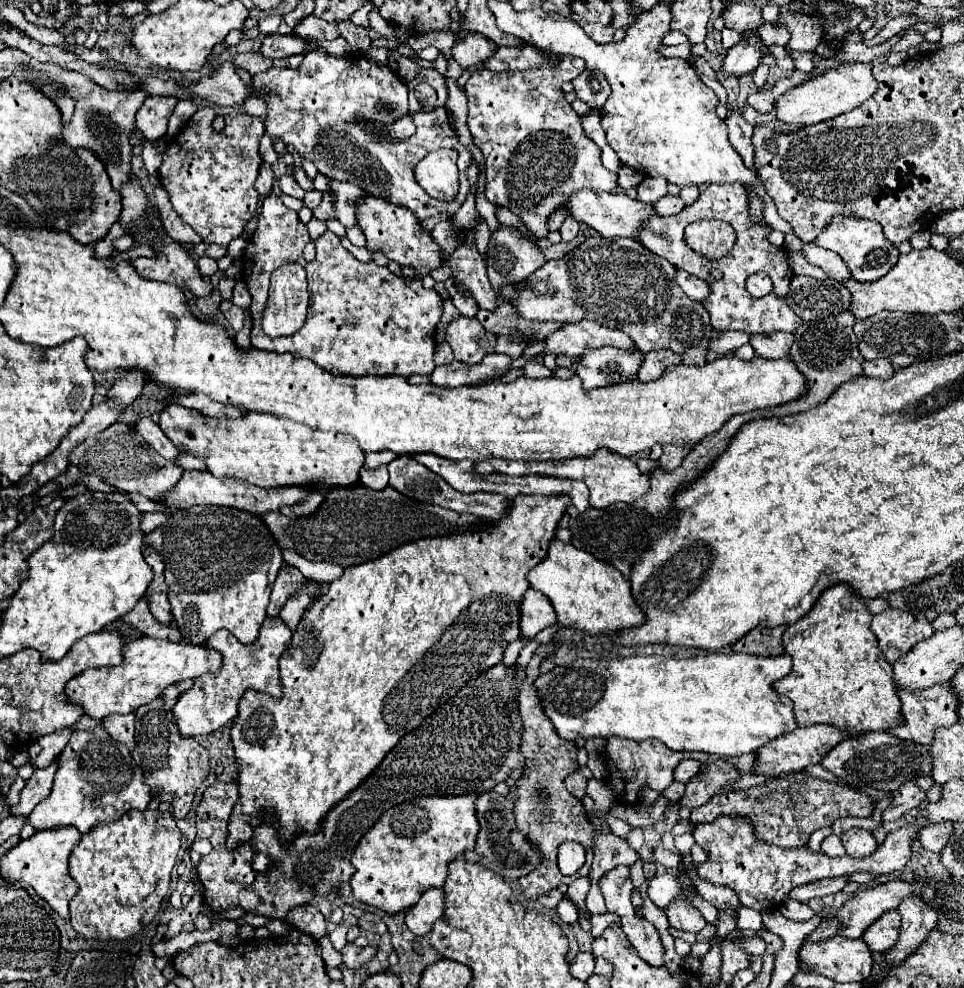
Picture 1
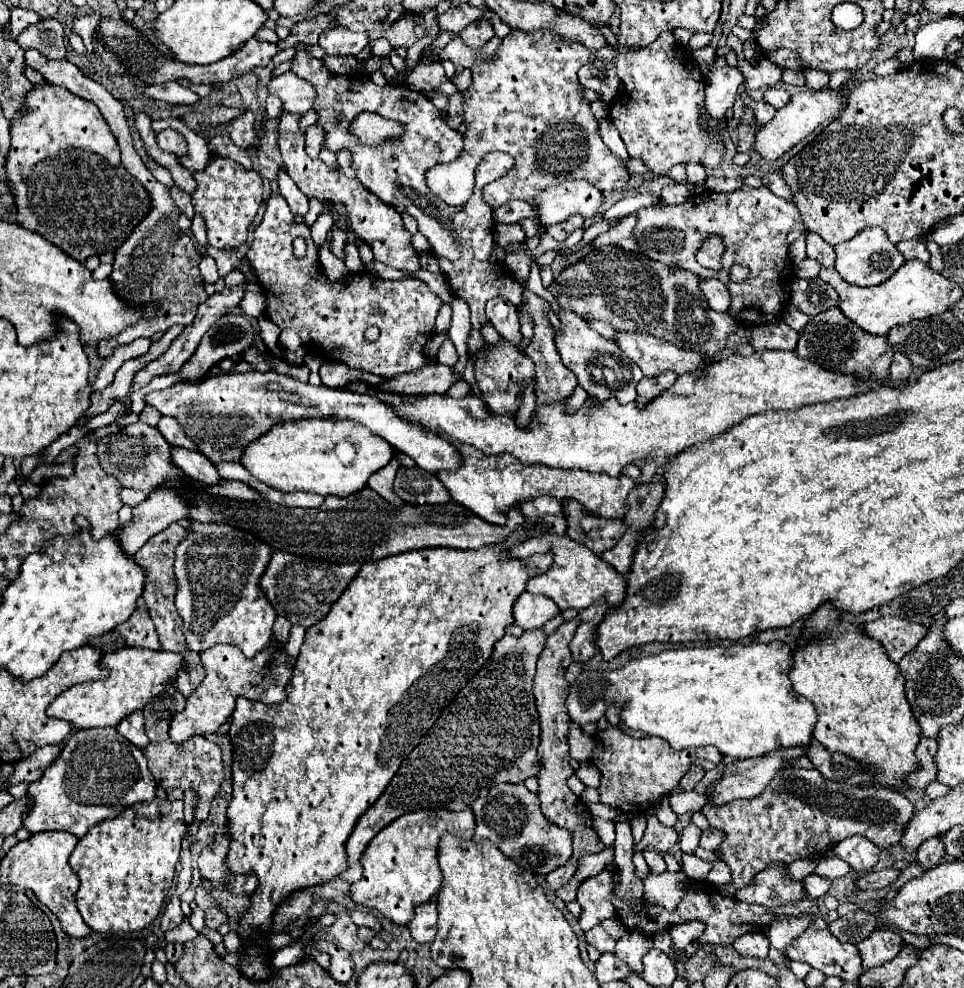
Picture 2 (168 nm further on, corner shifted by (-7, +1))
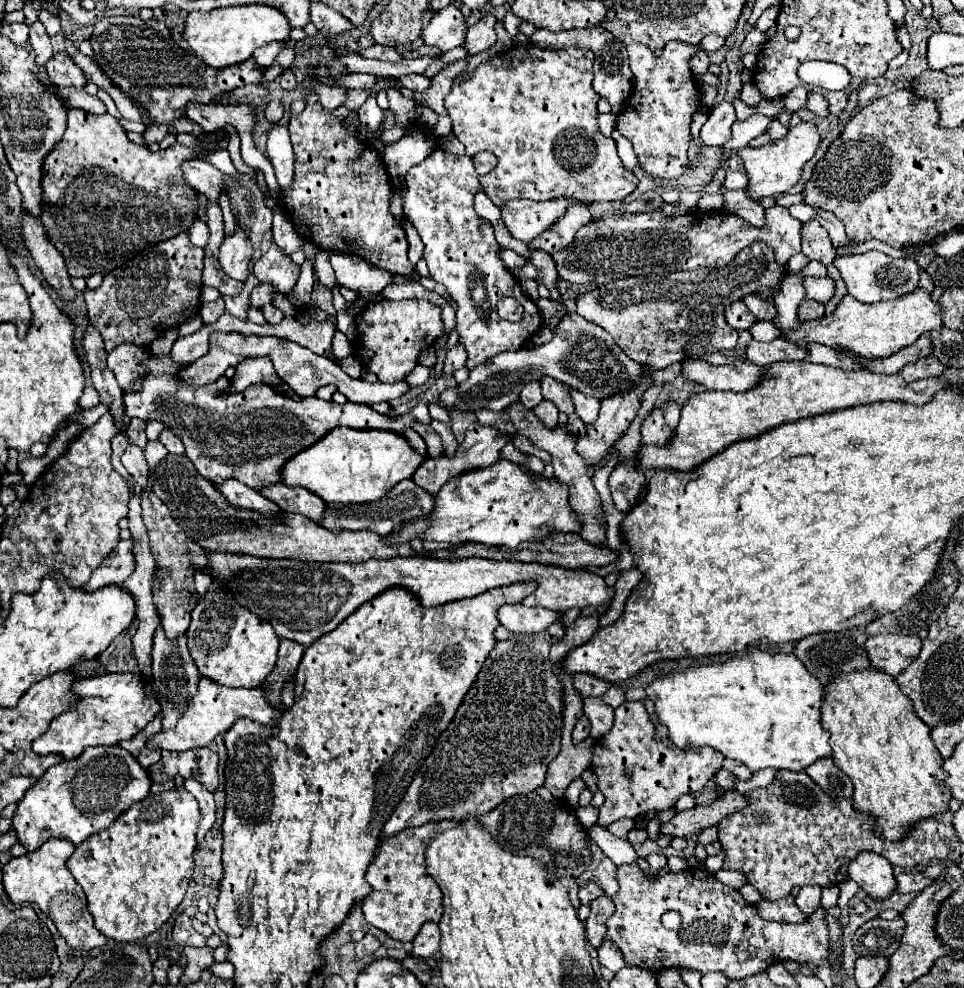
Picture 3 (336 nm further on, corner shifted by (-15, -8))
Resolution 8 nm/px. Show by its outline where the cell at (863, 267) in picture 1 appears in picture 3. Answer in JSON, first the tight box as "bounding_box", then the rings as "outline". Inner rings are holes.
{"bounding_box":[834,252,920,304],"outline":[[[864,252],[852,256],[836,256],[834,266],[838,268],[846,290],[852,298],[862,304],[876,304],[882,300],[896,300],[918,288],[920,266],[910,258],[890,258],[882,252]]]}

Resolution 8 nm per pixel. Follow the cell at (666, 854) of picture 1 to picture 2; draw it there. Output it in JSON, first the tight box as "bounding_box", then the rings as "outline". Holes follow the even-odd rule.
{"bounding_box":[680,855,712,879],"outline":[[[682,855],[680,859],[682,863],[682,871],[690,877],[690,879],[704,879],[708,875],[708,871],[712,869],[712,865],[708,861],[698,859],[696,855]]]}

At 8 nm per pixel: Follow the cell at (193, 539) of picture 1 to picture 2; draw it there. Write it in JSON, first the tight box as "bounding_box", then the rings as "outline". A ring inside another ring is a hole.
{"bounding_box":[176,519,276,657],"outline":[[[190,519],[186,537],[176,547],[176,609],[184,621],[184,637],[192,651],[202,653],[216,643],[232,643],[254,657],[272,641],[276,611],[260,593],[260,573],[268,567],[272,549],[254,535],[228,523],[198,523]]]}

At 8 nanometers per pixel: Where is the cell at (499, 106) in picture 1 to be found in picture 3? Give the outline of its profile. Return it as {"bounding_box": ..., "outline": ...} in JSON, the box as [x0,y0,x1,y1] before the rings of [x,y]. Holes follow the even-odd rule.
{"bounding_box":[444,44,638,206],"outline":[[[534,44],[514,46],[482,62],[470,72],[468,80],[452,86],[444,100],[452,120],[452,134],[466,146],[468,154],[490,150],[498,158],[498,166],[478,178],[496,206],[514,198],[544,202],[566,196],[584,204],[622,200],[638,186],[634,172],[624,168],[616,152],[616,142],[598,130],[596,102],[600,96],[592,90],[592,60],[594,54],[590,50],[576,46],[566,50],[548,50]]]}

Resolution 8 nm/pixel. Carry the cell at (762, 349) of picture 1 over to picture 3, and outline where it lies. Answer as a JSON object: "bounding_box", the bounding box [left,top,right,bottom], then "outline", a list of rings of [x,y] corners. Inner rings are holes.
{"bounding_box":[746,338,806,366],"outline":[[[776,338],[772,342],[752,340],[746,346],[746,358],[758,366],[768,366],[772,362],[794,362],[804,360],[806,352],[784,338]]]}

